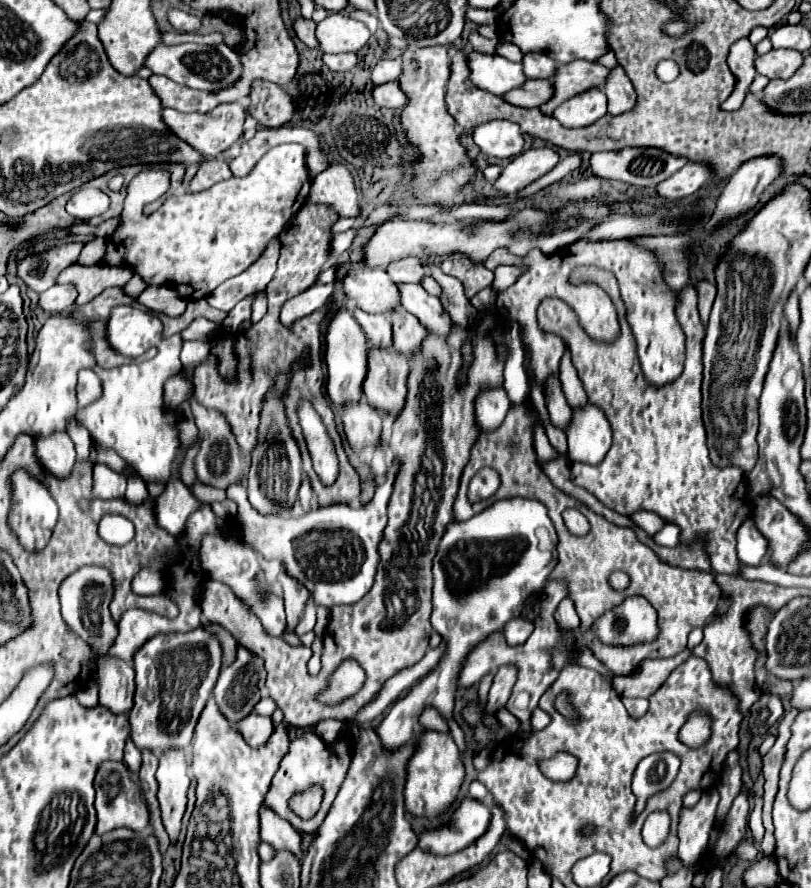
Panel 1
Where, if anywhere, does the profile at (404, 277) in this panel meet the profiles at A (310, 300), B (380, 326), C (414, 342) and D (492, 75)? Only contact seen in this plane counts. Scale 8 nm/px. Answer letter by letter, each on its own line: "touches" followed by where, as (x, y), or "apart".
A: apart
B: apart
C: apart
D: apart

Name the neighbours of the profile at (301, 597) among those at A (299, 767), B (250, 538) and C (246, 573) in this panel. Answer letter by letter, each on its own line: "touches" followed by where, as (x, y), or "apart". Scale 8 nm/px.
A: apart
B: touches (297, 581)
C: touches (284, 611)

